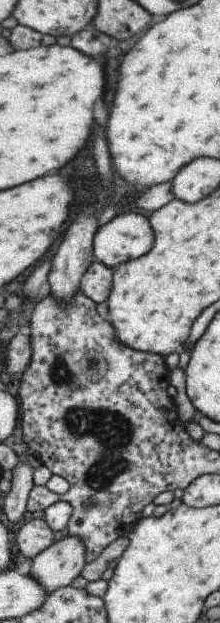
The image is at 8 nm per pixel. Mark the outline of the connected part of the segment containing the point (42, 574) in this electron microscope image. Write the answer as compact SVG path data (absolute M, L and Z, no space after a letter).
M67 534L32 559L29 574L54 592L71 585L82 575L88 562L85 539Z

